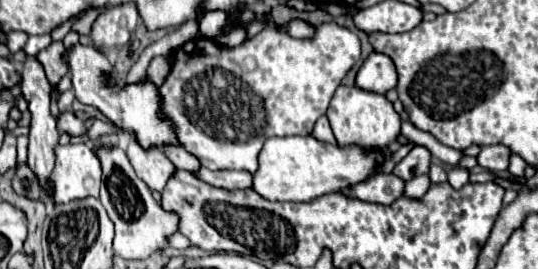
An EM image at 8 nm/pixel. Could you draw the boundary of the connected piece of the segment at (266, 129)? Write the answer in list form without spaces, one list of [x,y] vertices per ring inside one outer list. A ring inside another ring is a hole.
[[[323,23],[313,37],[309,39],[297,39],[297,37],[291,37],[289,33],[283,33],[275,27],[267,27],[263,29],[259,35],[251,37],[249,41],[245,41],[243,45],[239,47],[221,47],[215,39],[207,39],[207,37],[195,37],[191,41],[187,41],[183,47],[175,49],[171,53],[171,71],[169,75],[165,77],[163,85],[159,87],[159,97],[161,97],[161,115],[165,119],[169,119],[173,125],[175,125],[175,135],[177,135],[177,141],[191,153],[199,159],[201,167],[207,167],[207,169],[237,169],[237,171],[257,171],[257,155],[265,143],[265,139],[269,137],[275,137],[275,135],[311,135],[313,131],[313,125],[315,121],[325,115],[327,107],[329,107],[329,101],[335,93],[335,89],[341,85],[341,79],[347,75],[347,71],[357,63],[361,55],[361,47],[359,47],[359,37],[355,33],[351,33],[349,29],[345,27],[339,27],[335,23]]]

